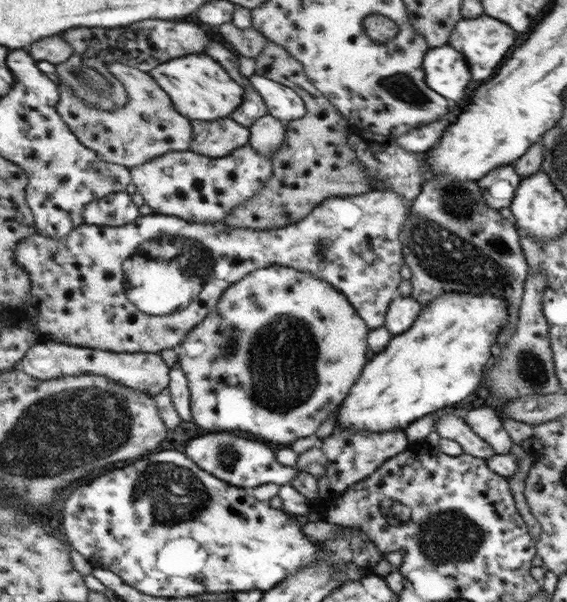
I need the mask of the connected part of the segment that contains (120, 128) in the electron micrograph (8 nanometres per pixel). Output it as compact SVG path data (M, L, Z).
M130 64L111 65L110 72L127 87L129 101L123 108L114 112L97 109L74 96L69 86L62 87L58 108L82 144L97 151L102 159L130 169L170 152L190 151L196 138L194 121L177 108L161 83L150 72L134 69Z

